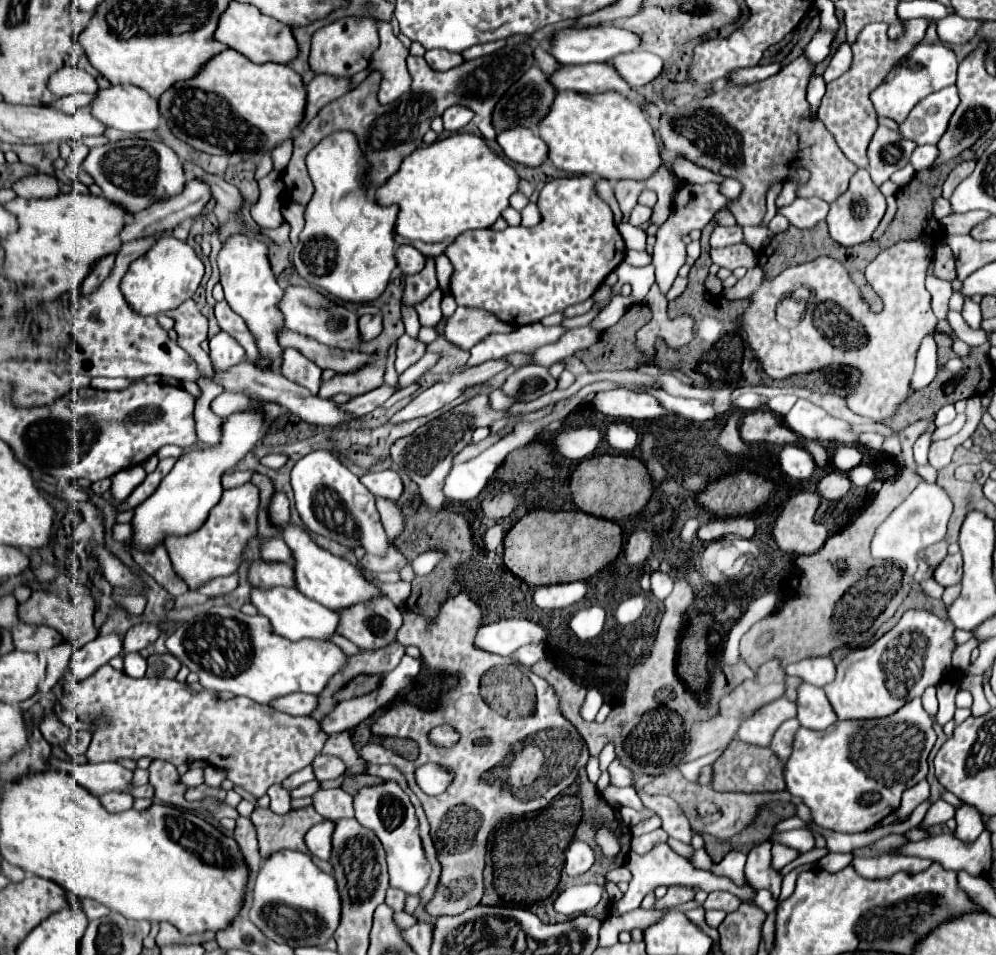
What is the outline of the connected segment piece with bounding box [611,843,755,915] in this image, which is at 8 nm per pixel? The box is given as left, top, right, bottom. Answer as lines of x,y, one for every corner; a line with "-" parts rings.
657,843
653,845
651,851
647,851
645,855
629,855
627,859
627,869
631,871
633,879
629,881
629,891
625,893
625,897
617,903
613,903
611,907
611,913
613,915
623,915
627,911
633,911
639,907
639,903
643,901
643,897
653,891
655,887
659,885
687,885
687,887
695,887
695,889
701,889
705,893
711,893
711,891
729,891
733,893
737,899
741,899
743,903
749,901
753,895
755,895
755,889
747,883
745,879
745,885
735,885
729,877
719,877
719,875
713,875
709,871
701,871
701,869
695,869
685,857
677,855
671,851
671,847
667,843

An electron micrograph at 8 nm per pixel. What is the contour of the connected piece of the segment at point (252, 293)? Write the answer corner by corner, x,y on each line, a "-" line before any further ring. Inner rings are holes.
231,235
227,241
221,245
221,251
217,255
217,265
219,265
219,275
221,275
221,285
225,291
225,301
229,307
241,315
251,329
251,333
257,339
259,351
263,357
271,359
271,371
279,373
281,371
281,347
277,343
277,329
283,327
283,315
277,309
275,303
283,297
283,289
279,287
275,273
271,269
269,257
267,257
267,243
249,237
249,235

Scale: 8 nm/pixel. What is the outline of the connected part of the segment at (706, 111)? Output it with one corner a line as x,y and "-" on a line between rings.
801,55
795,61
791,61
785,69
781,69
777,75
765,81
743,87
729,85
711,95
693,97
687,103
683,103
683,107
677,107
673,103
665,105
665,115
659,121
659,135
665,143
665,149
713,173
737,179
743,185
739,197
729,199
727,203
727,209
733,213
733,217
741,227
761,225
761,219
765,215
767,191
777,183
791,181
799,167
809,171
809,181
797,187
797,197
819,197
827,203
833,203
839,195
843,195
843,191
847,191
851,175
855,175
855,171
859,169
843,155
843,151
837,147
835,139
823,127
823,123
811,115
811,105
805,99
805,89
811,71
813,69
809,61
805,59
805,55

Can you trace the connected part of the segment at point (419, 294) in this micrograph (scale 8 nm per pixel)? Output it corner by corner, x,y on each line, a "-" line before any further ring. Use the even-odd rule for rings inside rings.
427,257
425,269
417,275
409,275
405,279
405,293
403,293
403,303
415,305
421,299
425,299
435,287
439,287
437,277
435,277
435,259

